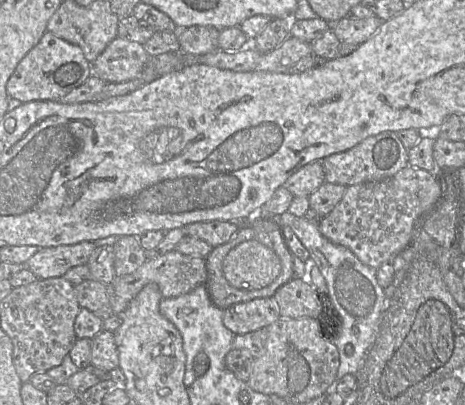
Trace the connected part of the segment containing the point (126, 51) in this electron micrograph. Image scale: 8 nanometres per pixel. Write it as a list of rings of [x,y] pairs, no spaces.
[[[117,37],[92,62],[92,74],[106,83],[129,81],[140,75],[149,57],[141,43]]]

